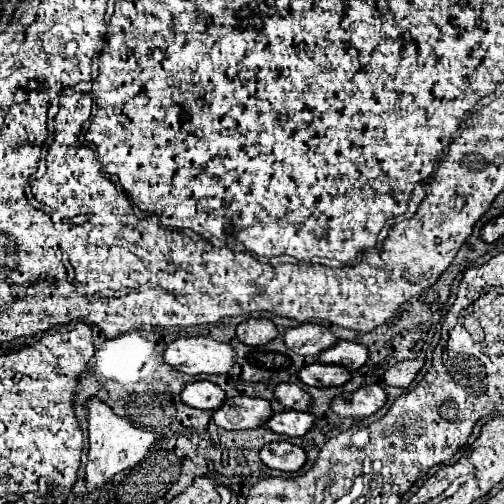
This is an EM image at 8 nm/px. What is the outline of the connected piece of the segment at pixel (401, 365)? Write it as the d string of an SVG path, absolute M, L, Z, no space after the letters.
M402 360L398 364L394 364L386 374L384 374L384 382L388 386L400 386L406 388L410 386L410 382L416 378L418 370L424 366L424 360Z

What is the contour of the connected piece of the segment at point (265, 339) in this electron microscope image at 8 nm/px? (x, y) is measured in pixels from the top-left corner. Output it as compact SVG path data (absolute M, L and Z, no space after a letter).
M250 318L248 322L240 322L236 326L236 338L242 344L260 346L260 344L268 344L276 336L278 336L278 330L274 322L268 318Z

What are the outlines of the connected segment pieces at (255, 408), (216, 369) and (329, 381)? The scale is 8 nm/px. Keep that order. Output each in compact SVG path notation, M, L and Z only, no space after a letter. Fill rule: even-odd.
M234 396L226 398L222 406L210 410L212 420L226 430L244 430L244 428L260 428L272 416L270 402L264 398L252 396Z
M210 336L176 338L166 346L164 362L190 376L226 374L234 364L234 350Z
M308 364L298 372L300 382L308 386L340 386L350 378L350 372L338 364Z

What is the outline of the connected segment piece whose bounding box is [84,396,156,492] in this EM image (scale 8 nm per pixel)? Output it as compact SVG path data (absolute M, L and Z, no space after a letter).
M92 396L84 404L86 410L86 422L88 422L88 464L86 464L86 488L88 492L100 492L106 482L112 480L114 474L138 464L150 446L156 444L156 434L148 430L140 430L128 420L116 416L108 404L104 404L100 398Z

